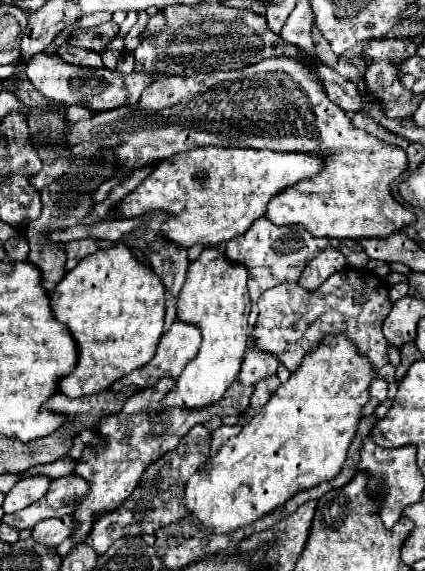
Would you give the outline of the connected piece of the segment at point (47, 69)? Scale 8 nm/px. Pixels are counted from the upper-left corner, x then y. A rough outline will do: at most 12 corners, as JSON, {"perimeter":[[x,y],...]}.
{"perimeter":[[34,55],[26,71],[46,99],[108,111],[134,105],[148,73],[78,67]]}

